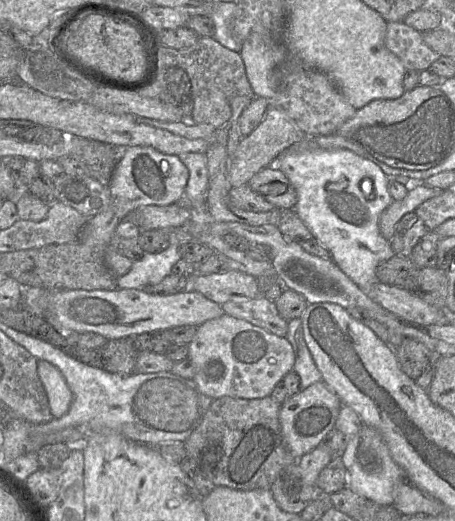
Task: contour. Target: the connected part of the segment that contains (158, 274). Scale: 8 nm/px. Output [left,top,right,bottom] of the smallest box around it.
[116,243,181,289]

